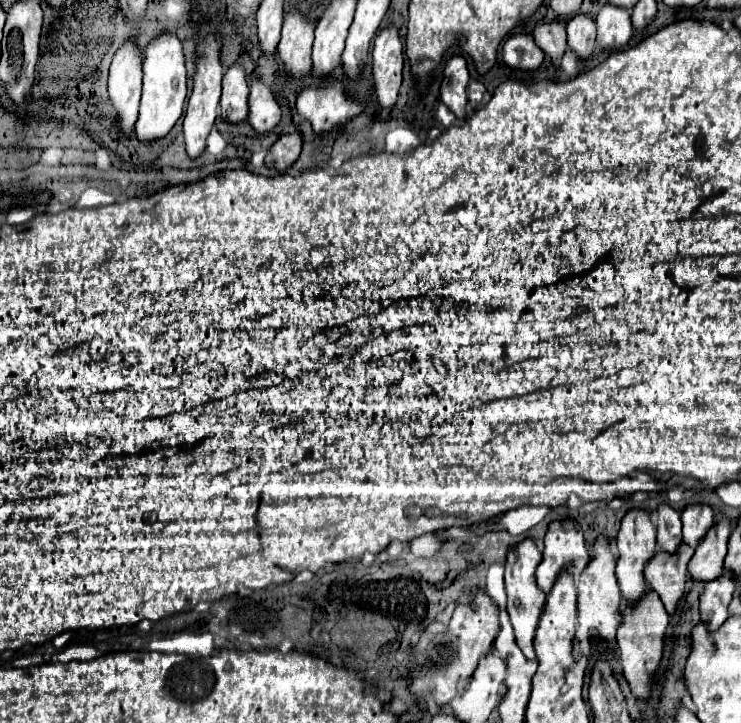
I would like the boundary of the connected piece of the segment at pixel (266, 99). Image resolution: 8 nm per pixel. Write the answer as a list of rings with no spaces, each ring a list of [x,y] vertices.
[[[251,79],[251,93],[249,93],[249,123],[257,133],[271,131],[281,119],[281,109],[275,101],[275,95],[269,85],[261,79]]]

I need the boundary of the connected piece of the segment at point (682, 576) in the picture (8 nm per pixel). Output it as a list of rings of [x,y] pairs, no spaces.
[[[683,543],[677,557],[669,559],[659,551],[649,561],[649,567],[645,567],[645,579],[663,601],[669,615],[675,613],[675,607],[683,597],[685,581],[687,581],[687,563],[691,557],[693,557],[693,549]]]

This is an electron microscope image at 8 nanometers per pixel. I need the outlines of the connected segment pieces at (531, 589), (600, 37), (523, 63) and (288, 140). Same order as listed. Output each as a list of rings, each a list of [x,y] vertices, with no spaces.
[[[525,539],[519,545],[515,545],[509,551],[507,557],[507,565],[505,565],[505,591],[507,591],[507,613],[515,631],[515,641],[519,645],[519,649],[523,651],[523,655],[533,661],[535,659],[535,651],[533,651],[533,635],[539,623],[539,617],[543,613],[543,605],[545,605],[545,597],[541,595],[541,591],[537,591],[535,585],[535,569],[541,563],[541,553],[535,545],[533,539]]]
[[[603,5],[597,13],[597,45],[619,49],[631,39],[631,13],[623,7]]]
[[[513,33],[503,45],[503,61],[513,69],[537,69],[545,53],[535,45],[531,33]]]
[[[299,131],[291,133],[291,135],[281,135],[271,145],[271,149],[265,157],[265,165],[283,173],[291,163],[297,161],[297,157],[301,153],[301,145],[303,145],[303,135]]]

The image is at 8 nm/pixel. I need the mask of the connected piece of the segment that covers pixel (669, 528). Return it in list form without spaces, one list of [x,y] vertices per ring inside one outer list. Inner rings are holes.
[[[663,503],[657,509],[657,545],[663,553],[675,555],[681,545],[681,515]]]

